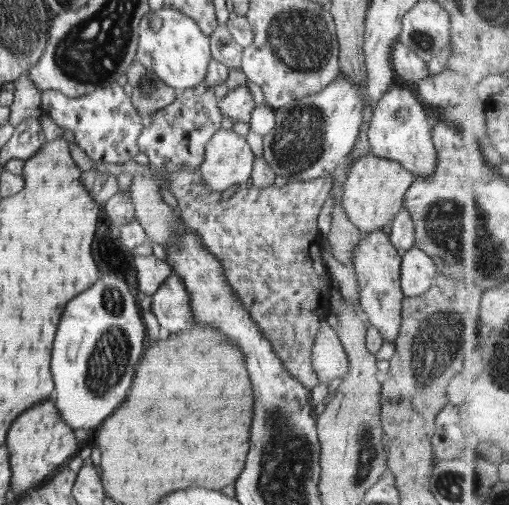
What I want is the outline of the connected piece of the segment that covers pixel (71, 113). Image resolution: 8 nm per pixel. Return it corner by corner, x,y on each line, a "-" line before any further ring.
117,82
99,86
81,97
69,97
46,88
41,91
41,101
41,110
52,117
58,126
70,130
75,142
92,160
124,163
132,160
140,151
136,139
146,125
145,118
134,108
129,89

